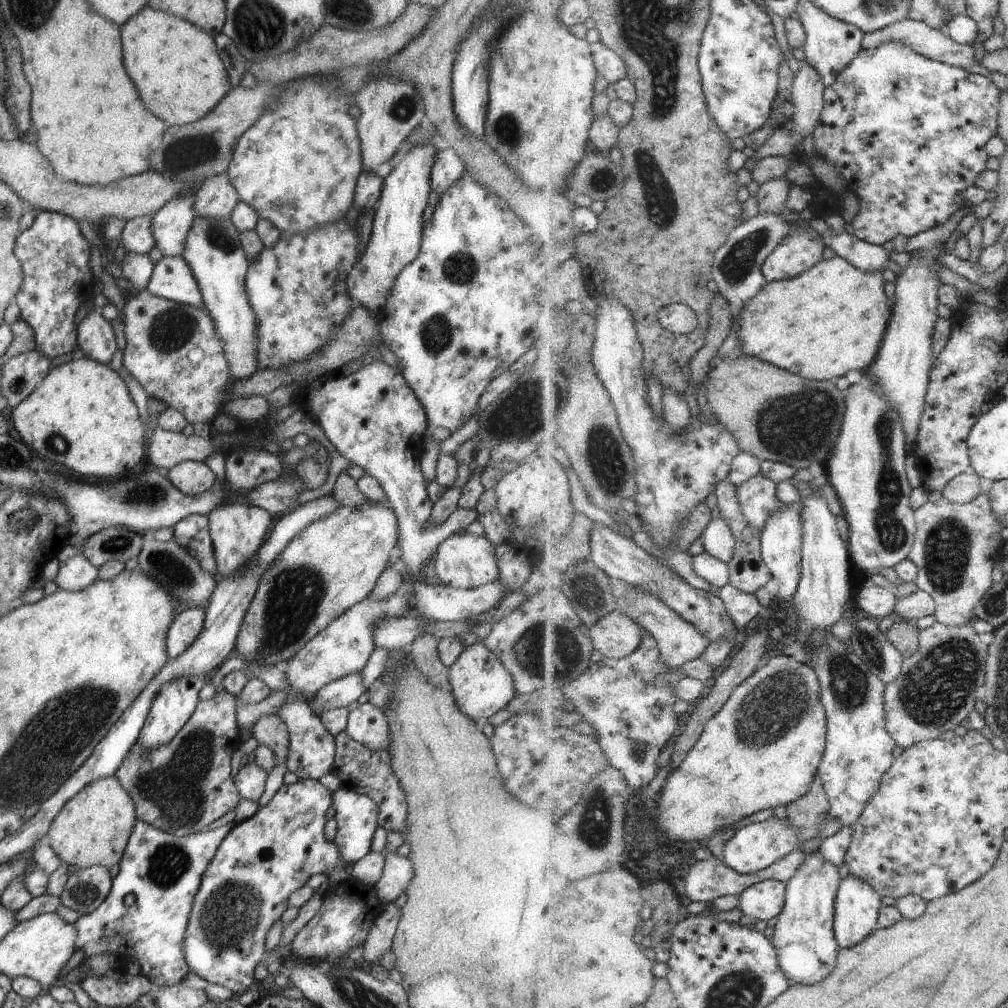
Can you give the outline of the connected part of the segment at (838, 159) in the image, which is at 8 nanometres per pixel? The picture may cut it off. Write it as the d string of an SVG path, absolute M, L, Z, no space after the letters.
M888 42L877 49L861 49L853 62L839 73L837 80L831 86L826 87L824 111L808 143L808 149L815 149L815 152L837 167L847 182L847 188L859 196L860 209L851 222L855 236L869 244L883 246L891 242L897 234L911 238L939 224L945 224L955 214L956 208L961 206L957 200L957 194L973 186L977 176L987 170L989 156L985 152L985 146L993 136L998 134L1001 97L1002 91L989 77L965 72L963 67L954 67L930 59L902 42Z

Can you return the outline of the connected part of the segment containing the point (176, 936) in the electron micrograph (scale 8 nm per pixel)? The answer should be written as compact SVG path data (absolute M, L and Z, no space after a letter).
M237 819L214 830L176 837L136 820L131 827L125 848L118 862L118 873L112 878L109 894L90 913L75 920L76 950L87 956L111 952L119 961L123 958L139 962L141 973L151 980L153 987L168 987L181 982L190 971L182 953L182 940L192 905L205 866L218 849L219 842L234 827Z

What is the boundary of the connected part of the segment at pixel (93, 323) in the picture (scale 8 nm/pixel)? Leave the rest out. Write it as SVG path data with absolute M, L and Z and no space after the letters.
M93 308L76 324L76 348L82 356L90 358L92 361L103 364L109 363L111 355L116 350L115 336L111 323L105 321L99 308Z

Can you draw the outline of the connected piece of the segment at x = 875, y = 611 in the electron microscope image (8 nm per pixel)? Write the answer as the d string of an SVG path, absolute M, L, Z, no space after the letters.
M874 585L871 587L858 586L853 604L857 613L880 620L895 612L897 601L890 588Z

